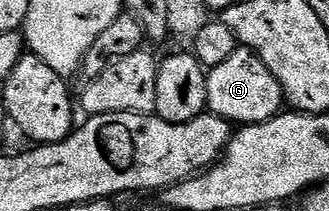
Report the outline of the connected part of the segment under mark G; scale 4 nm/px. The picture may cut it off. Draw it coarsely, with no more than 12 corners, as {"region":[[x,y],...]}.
{"region":[[241,46],[209,69],[206,107],[231,125],[284,108],[280,82]]}

